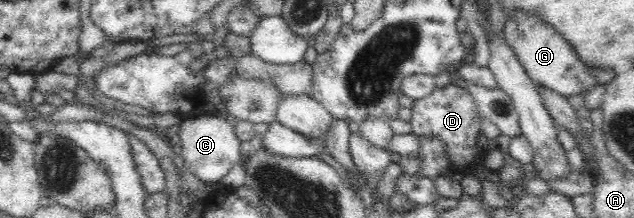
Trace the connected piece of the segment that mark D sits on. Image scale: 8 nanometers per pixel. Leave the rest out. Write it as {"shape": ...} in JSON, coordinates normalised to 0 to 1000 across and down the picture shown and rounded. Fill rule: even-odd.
{"shape":[[[711,381],[702,399],[686,404],[677,436],[655,459],[650,491],[650,606],[664,628],[689,633],[702,670],[707,775],[724,784],[735,807],[751,766],[762,757],[765,693],[754,674],[754,619],[759,615],[756,495],[746,440],[727,390]]]}

